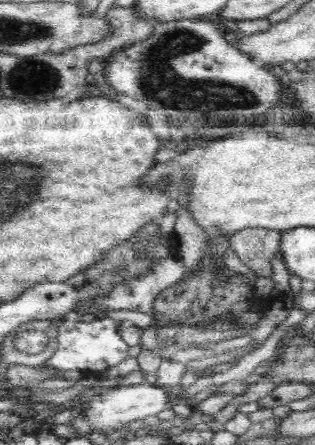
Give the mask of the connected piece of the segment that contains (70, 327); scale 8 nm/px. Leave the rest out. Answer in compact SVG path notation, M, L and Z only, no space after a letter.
M102 317L92 322L77 322L76 319L64 320L57 329L58 350L50 360L46 359L48 368L58 372L66 370L104 370L130 357L130 346L118 334L118 323L112 318Z

